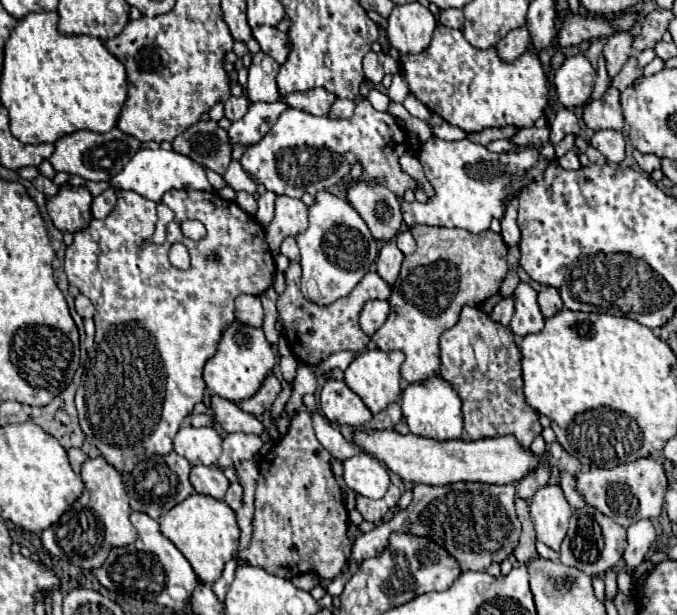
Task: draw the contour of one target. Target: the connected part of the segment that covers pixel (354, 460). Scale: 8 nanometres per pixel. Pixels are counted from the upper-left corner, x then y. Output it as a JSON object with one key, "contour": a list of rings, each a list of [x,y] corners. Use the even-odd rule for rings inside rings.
{"contour":[[[358,453],[342,463],[344,467],[344,481],[350,489],[354,489],[358,495],[370,497],[370,499],[380,499],[384,497],[390,479],[388,471],[384,471],[384,465],[376,463],[372,455],[368,453]]]}

